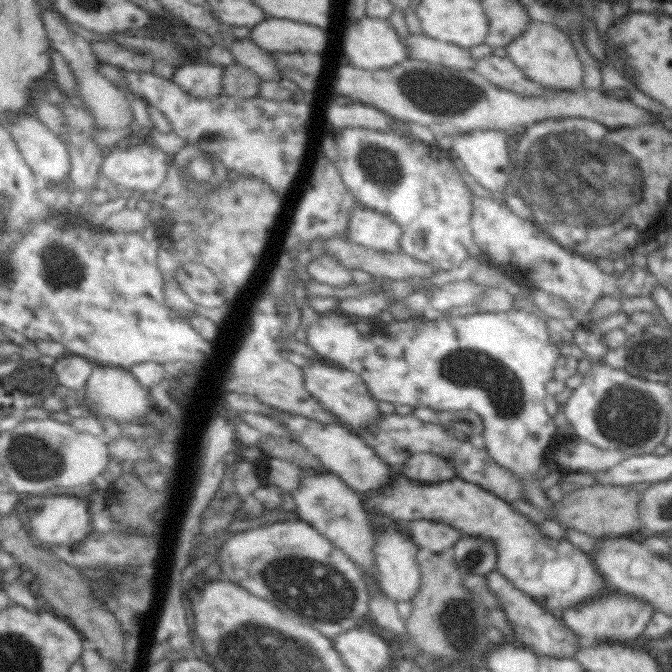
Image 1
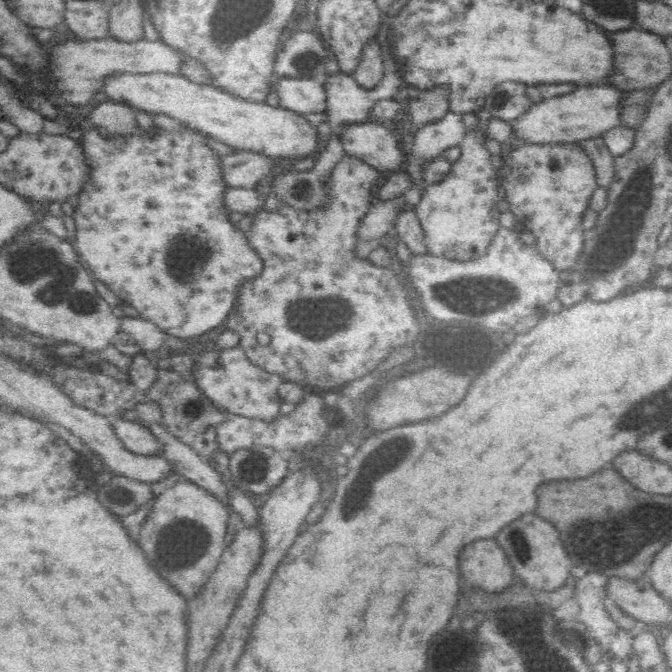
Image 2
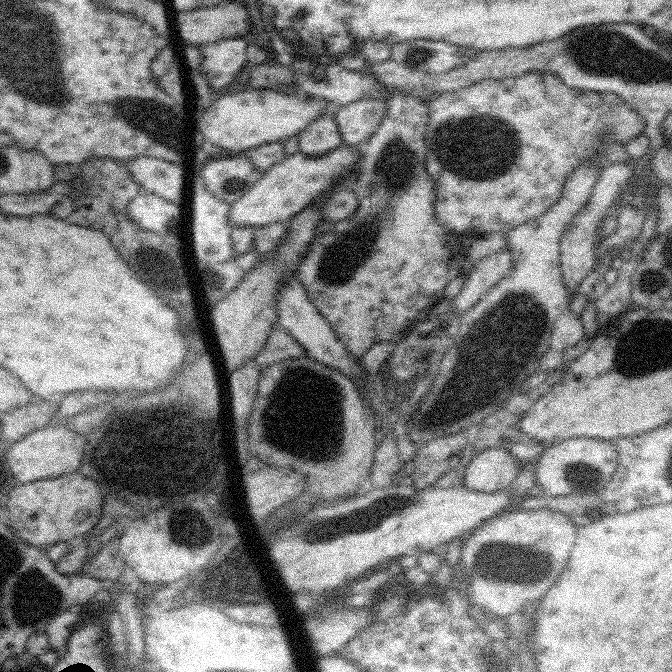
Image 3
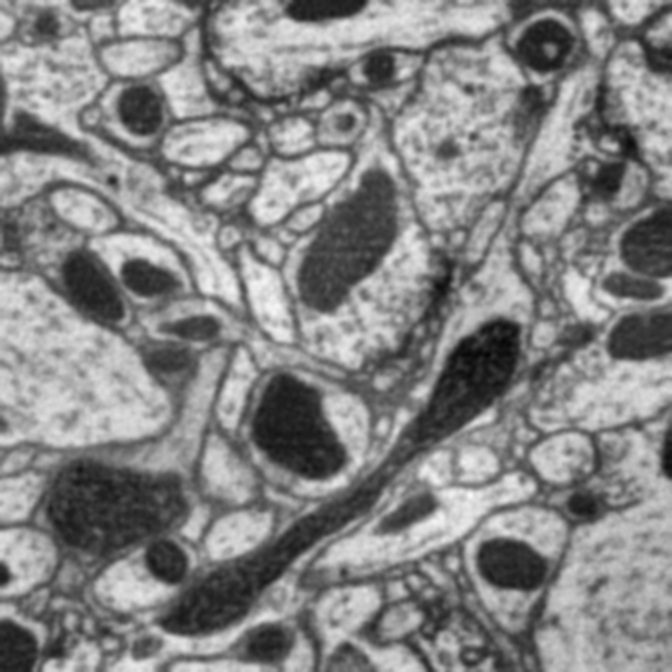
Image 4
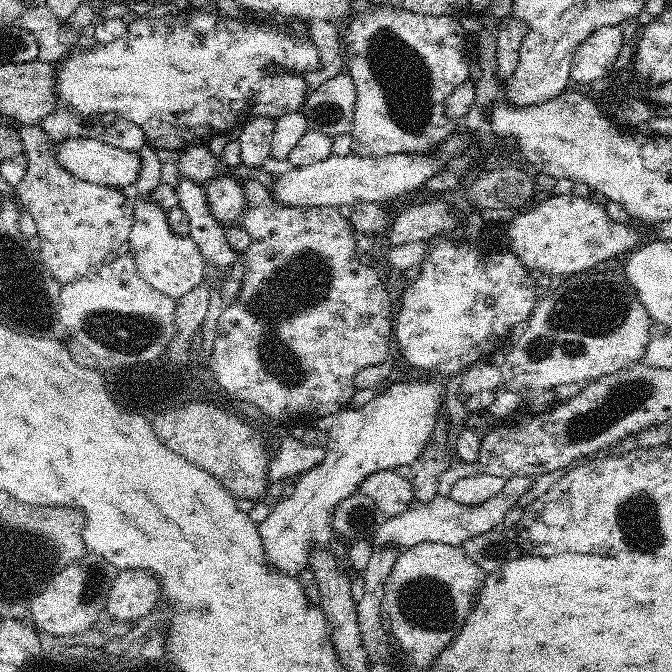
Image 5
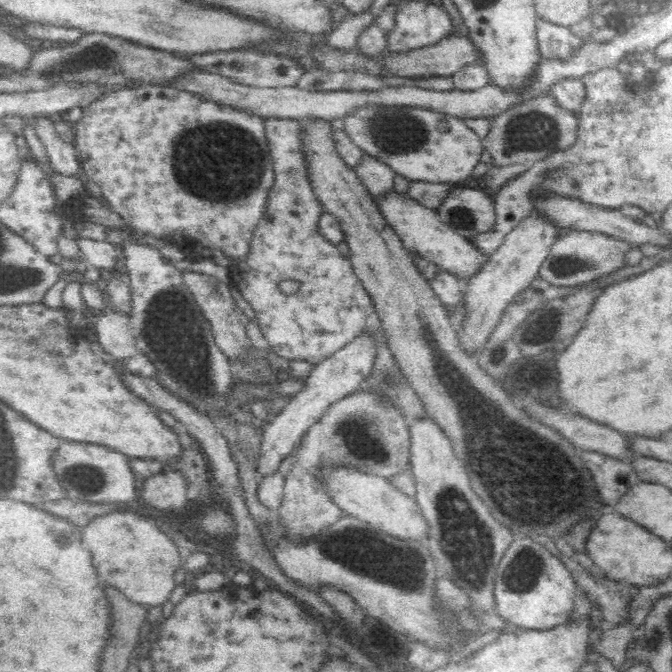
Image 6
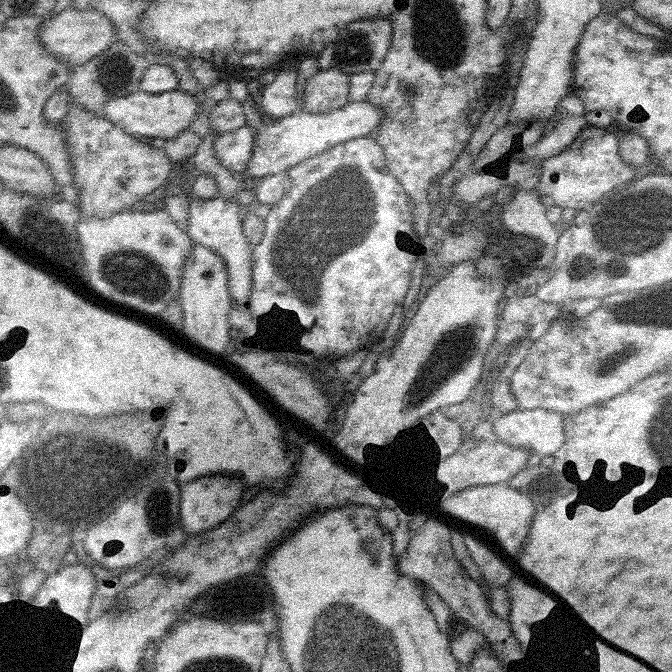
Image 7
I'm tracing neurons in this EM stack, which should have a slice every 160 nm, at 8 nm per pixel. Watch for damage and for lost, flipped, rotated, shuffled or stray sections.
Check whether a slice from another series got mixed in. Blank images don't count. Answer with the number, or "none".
1

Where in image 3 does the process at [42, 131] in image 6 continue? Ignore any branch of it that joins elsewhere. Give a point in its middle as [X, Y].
[577, 258]

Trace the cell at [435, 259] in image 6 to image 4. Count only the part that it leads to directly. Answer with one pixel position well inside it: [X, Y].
[285, 184]

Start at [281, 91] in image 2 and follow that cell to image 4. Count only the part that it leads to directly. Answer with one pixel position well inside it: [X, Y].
[338, 124]

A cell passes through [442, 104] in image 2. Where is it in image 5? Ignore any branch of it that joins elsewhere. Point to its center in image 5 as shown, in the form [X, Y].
[196, 163]

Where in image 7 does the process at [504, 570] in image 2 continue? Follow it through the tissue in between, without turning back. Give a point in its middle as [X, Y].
[205, 502]

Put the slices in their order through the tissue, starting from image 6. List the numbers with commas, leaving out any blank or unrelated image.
6, 3, 4, 7, 5, 2

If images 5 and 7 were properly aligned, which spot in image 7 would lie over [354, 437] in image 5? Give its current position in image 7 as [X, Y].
[389, 372]

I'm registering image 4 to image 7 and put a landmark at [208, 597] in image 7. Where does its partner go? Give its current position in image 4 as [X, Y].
[219, 641]

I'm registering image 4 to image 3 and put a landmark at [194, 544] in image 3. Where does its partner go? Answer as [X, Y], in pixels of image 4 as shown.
[163, 583]

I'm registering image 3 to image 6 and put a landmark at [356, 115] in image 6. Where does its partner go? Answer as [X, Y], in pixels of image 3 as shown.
[342, 98]

